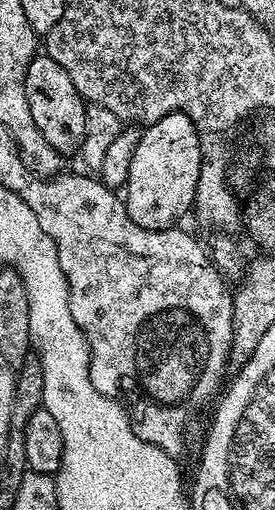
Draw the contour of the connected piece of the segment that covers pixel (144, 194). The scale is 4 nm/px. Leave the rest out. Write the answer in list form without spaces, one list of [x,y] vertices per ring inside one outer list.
[[[183,113],[165,115],[157,123],[146,126],[139,134],[137,151],[133,151],[133,163],[129,167],[129,179],[125,186],[125,204],[129,219],[137,227],[146,229],[170,229],[178,217],[192,212],[195,192],[205,160],[199,129]]]

